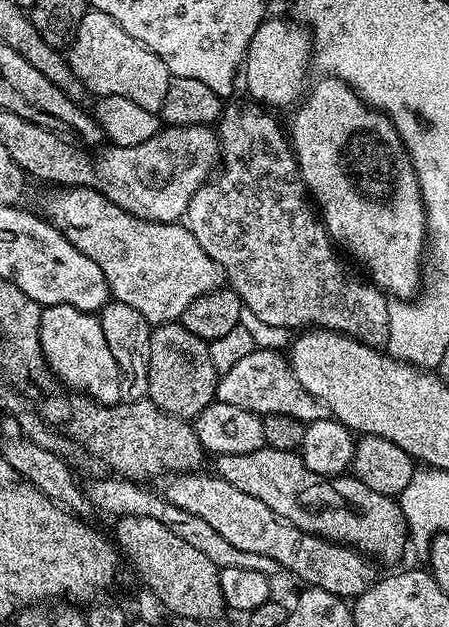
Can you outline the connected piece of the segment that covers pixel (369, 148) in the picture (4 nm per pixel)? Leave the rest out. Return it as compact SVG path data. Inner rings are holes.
M321 78L321 81L309 92L309 97L305 100L305 105L294 114L287 124L288 143L292 147L293 157L297 160L298 170L301 172L302 182L308 188L308 194L316 211L321 217L321 223L325 226L325 231L329 234L329 239L342 253L350 252L363 267L366 268L368 279L376 284L382 292L398 301L412 300L418 295L419 289L423 284L423 264L421 268L421 256L427 252L427 233L425 230L425 207L423 198L419 190L417 175L413 169L413 159L409 156L409 151L401 140L401 135L395 130L395 126L386 116L377 108L370 108L368 104L363 103L357 92L346 86L342 80L332 78Z

